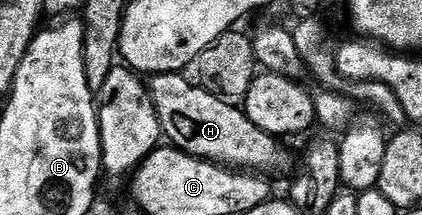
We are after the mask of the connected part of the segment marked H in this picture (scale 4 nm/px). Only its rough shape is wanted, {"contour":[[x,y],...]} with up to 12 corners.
{"contour":[[183,73],[149,92],[163,137],[202,161],[283,173],[291,153]]}

